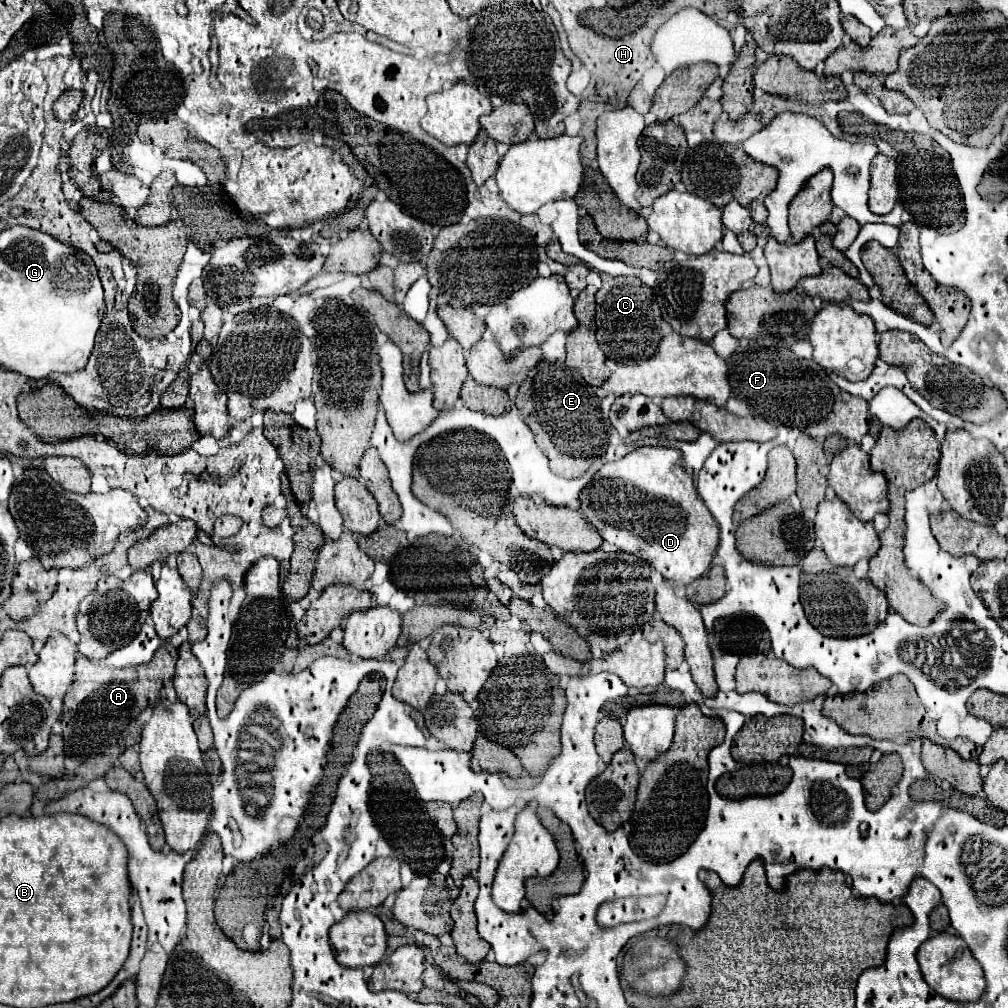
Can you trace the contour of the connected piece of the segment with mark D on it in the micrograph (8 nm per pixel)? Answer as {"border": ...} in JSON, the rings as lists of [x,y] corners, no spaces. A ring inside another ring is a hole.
{"border":[[[641,446],[641,448],[633,450],[631,454],[627,454],[625,458],[617,460],[617,462],[609,462],[609,464],[605,464],[605,466],[593,476],[593,480],[589,482],[589,486],[581,492],[581,510],[583,510],[585,518],[587,518],[587,520],[599,530],[599,534],[603,536],[605,542],[617,546],[617,548],[623,550],[623,552],[635,554],[637,558],[645,560],[645,562],[651,564],[651,566],[653,566],[653,568],[655,568],[665,580],[673,580],[675,584],[679,584],[679,586],[685,588],[685,586],[689,586],[693,580],[705,576],[705,574],[709,572],[709,568],[711,568],[713,552],[717,550],[717,544],[719,544],[719,526],[717,526],[715,518],[711,516],[711,512],[707,510],[707,506],[703,504],[703,500],[699,498],[697,488],[693,486],[693,476],[689,476],[689,474],[685,472],[685,468],[683,468],[683,464],[681,464],[681,452],[679,452],[679,450],[673,450],[673,448],[661,448],[661,446]],[[625,526],[629,526],[629,528],[631,528],[631,526],[639,526],[641,532],[639,532],[639,530],[631,530],[631,532],[627,530],[627,532],[623,532]]]}

